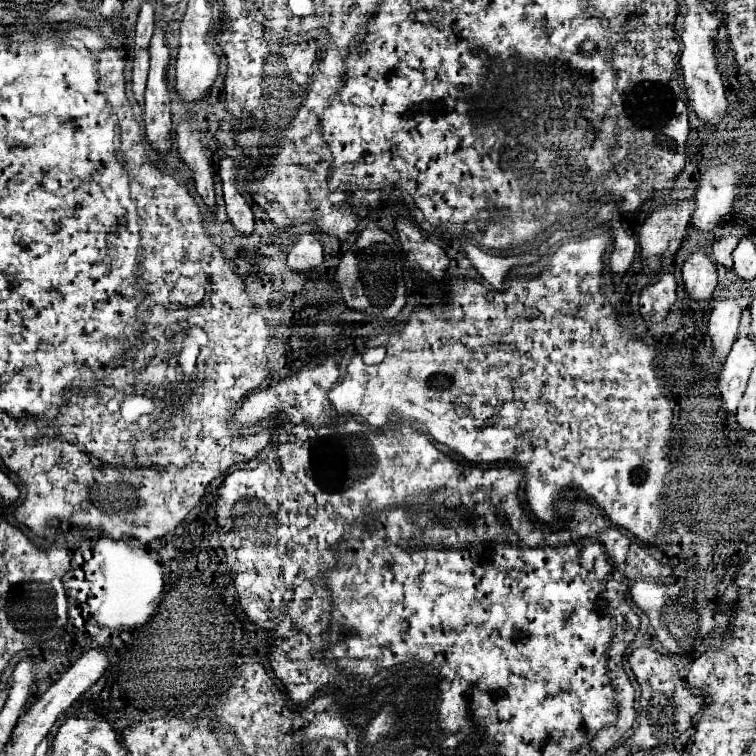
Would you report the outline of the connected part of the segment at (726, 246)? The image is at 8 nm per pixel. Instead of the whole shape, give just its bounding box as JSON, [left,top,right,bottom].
[713,235,739,269]

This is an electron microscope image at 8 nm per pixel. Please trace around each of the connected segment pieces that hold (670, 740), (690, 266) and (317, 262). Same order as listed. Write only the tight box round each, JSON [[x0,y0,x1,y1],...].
[[629,647,705,749],[683,249,717,301],[287,233,323,273]]

